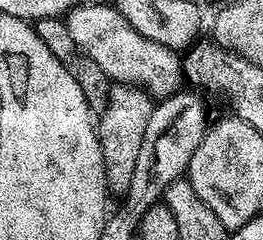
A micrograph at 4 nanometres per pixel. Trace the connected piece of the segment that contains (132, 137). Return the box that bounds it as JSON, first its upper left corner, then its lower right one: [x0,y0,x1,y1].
[96,82,154,195]

